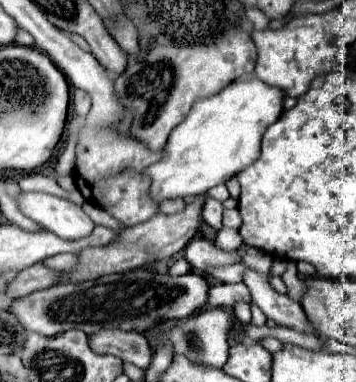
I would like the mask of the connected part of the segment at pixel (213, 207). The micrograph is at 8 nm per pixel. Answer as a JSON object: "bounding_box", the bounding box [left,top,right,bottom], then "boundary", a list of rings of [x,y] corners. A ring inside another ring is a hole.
{"bounding_box":[203,198,223,230],"boundary":[[[205,198],[203,204],[203,220],[213,226],[215,230],[221,230],[221,220],[223,220],[223,204],[215,198]]]}

